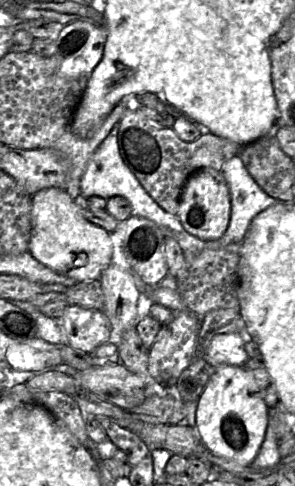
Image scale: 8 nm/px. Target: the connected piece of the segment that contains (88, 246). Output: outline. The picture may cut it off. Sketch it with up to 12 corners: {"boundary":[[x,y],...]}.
{"boundary":[[64,189],[32,196],[31,255],[76,283],[112,263],[110,233]]}

